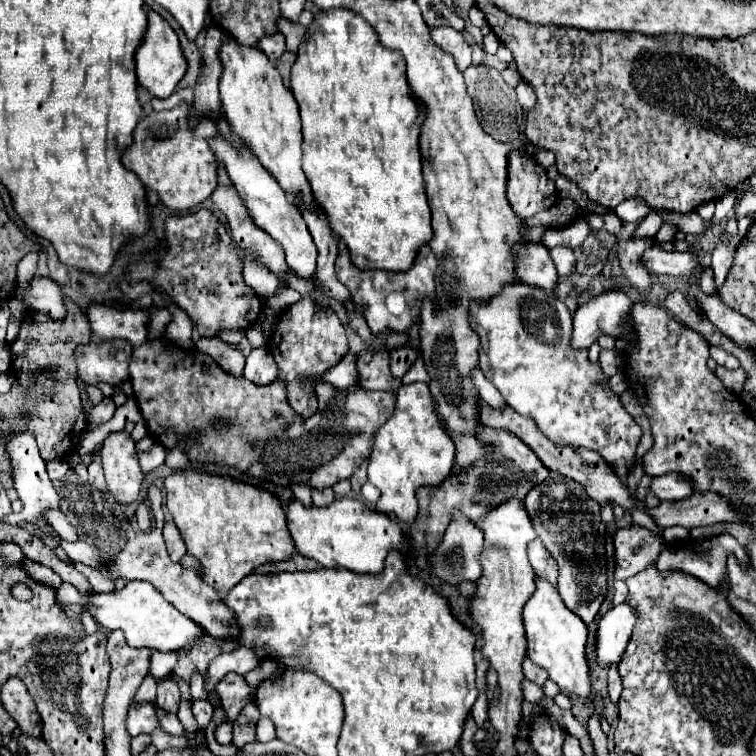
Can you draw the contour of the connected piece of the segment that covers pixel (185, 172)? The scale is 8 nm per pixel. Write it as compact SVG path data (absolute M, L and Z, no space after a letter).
M181 102L167 112L151 112L137 124L133 144L123 154L123 164L137 174L143 186L155 190L167 208L187 210L207 200L217 186L217 160L207 144L213 136L217 136L215 122L203 116L191 128L191 106Z

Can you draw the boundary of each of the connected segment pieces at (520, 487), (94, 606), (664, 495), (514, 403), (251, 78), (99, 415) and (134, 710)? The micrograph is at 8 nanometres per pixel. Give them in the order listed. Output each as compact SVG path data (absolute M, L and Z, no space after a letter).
M481 426L479 440L495 446L495 452L489 456L489 462L481 462L477 464L477 468L471 468L465 474L445 480L441 488L421 488L417 496L419 498L417 524L409 526L407 530L413 548L437 548L441 544L453 508L461 508L461 512L471 520L481 520L481 516L485 516L489 508L513 496L523 500L525 494L531 490L531 486L541 484L543 480L549 478L549 468L545 468L545 464L541 464L537 454L511 432L501 432Z
M133 580L123 590L113 590L113 592L103 592L103 594L97 594L97 592L83 594L73 584L63 582L61 588L57 590L57 604L61 604L63 612L67 614L71 622L81 622L83 612L89 612L103 630L107 632L123 630L127 644L135 648L145 646L145 648L161 650L161 652L179 650L189 640L203 634L201 628L193 624L193 620L189 620L173 604L169 604L161 596L161 592L157 592L153 584L143 582L143 580Z
M677 472L653 478L651 490L655 492L655 496L659 500L671 500L671 502L679 502L679 500L685 500L695 494L693 480L689 476L677 474Z
M523 282L509 284L489 304L473 304L469 322L481 338L479 346L479 368L487 380L503 394L505 402L519 414L535 420L537 428L557 446L581 446L601 454L621 482L627 482L629 470L635 466L635 448L641 440L639 424L623 408L619 396L609 388L609 376L601 370L599 362L587 358L587 350L575 350L571 346L571 312L555 296L529 288Z
M225 40L219 46L219 60L223 66L219 80L221 110L231 130L259 158L263 168L269 170L283 190L301 192L305 202L311 204L311 188L301 170L299 106L291 90L283 84L279 70L259 46L243 46L235 40Z
M105 398L105 402L97 404L95 410L87 417L87 427L93 428L107 422L107 420L111 420L113 412L115 412L115 404L111 402L111 398Z
M133 702L129 708L129 718L127 718L127 730L131 736L137 734L151 734L159 726L159 718L155 712L153 702Z

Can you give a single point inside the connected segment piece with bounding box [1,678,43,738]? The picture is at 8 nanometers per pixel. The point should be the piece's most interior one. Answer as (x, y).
(14, 695)

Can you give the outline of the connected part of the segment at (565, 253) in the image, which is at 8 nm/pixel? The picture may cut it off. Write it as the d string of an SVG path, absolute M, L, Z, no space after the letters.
M555 246L555 248L551 248L551 258L553 258L553 262L555 262L555 266L557 266L561 276L571 276L575 272L577 258L575 258L571 248Z

